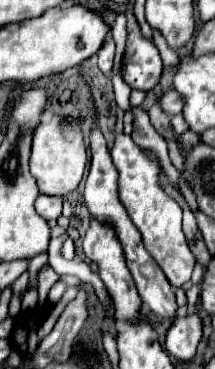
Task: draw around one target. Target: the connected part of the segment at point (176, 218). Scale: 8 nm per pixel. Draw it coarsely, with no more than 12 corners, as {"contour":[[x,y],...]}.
{"contour":[[125,133],[111,157],[119,201],[169,283],[195,257],[181,207],[159,185],[159,163]]}

